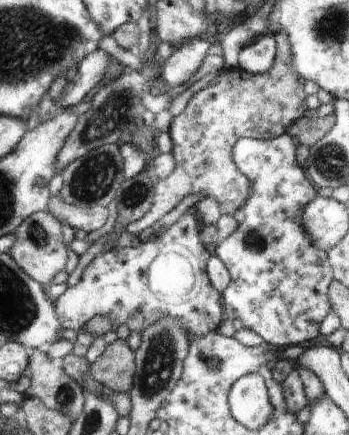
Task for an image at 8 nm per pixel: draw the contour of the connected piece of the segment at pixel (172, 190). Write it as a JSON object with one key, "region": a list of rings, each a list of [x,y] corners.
{"region":[[[276,32],[274,37],[277,44],[276,58],[267,73],[253,75],[240,67],[230,70],[223,68],[224,72],[216,85],[210,85],[210,87],[198,91],[188,101],[184,111],[177,117],[173,117],[168,133],[172,138],[172,144],[174,144],[171,153],[176,161],[175,169],[164,180],[155,179],[155,197],[151,209],[140,220],[128,224],[124,231],[138,237],[144,229],[154,227],[164,216],[172,212],[172,209],[181,204],[187,196],[193,194],[212,197],[219,204],[221,215],[234,216],[236,211],[247,204],[247,200],[251,196],[251,181],[235,166],[235,161],[232,158],[235,145],[241,138],[272,140],[282,136],[288,126],[309,114],[304,81],[299,78],[293,68],[288,37],[283,32]]]}

